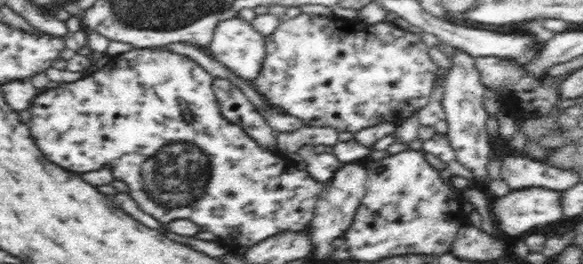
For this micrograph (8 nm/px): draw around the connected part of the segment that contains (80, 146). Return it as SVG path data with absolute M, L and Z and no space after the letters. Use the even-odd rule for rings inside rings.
M150 47L150 49L133 48L132 51L120 53L114 57L108 57L107 62L100 63L100 69L95 73L85 75L83 78L71 83L60 82L59 87L43 89L32 101L29 107L32 115L30 133L36 139L36 145L40 151L56 165L76 171L76 173L88 173L88 171L100 171L104 167L110 167L113 177L124 181L128 185L130 197L138 203L138 207L157 219L161 224L170 223L174 219L189 219L200 226L201 230L209 231L218 237L236 237L246 235L246 229L254 225L254 233L248 233L254 239L253 245L265 239L278 235L283 231L299 232L307 230L314 215L316 201L323 192L325 182L316 181L307 170L298 170L298 166L281 150L268 151L260 147L239 125L228 121L220 114L220 103L216 101L212 89L212 77L194 60L185 55L170 53L165 47Z

